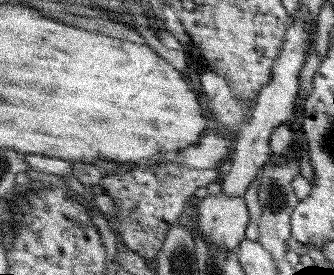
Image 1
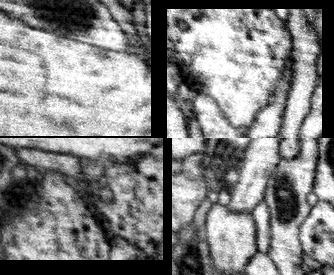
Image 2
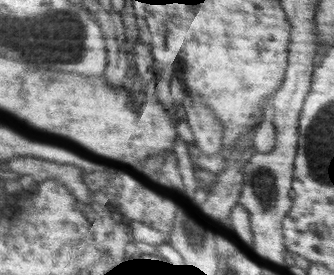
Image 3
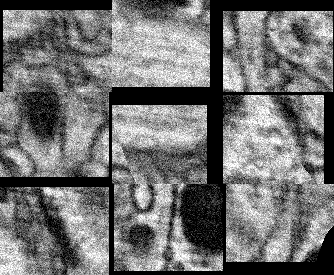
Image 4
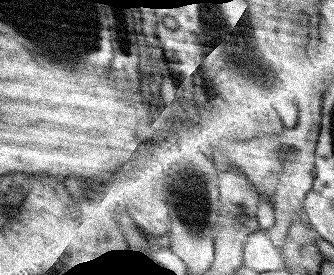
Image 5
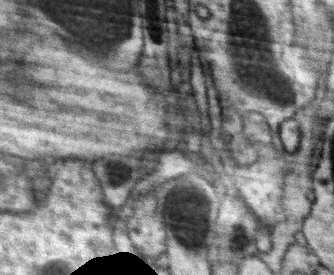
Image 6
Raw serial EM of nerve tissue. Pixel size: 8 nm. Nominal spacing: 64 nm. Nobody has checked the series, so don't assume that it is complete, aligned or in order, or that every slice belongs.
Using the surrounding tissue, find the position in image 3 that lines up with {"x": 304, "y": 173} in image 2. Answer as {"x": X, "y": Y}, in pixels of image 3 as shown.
{"x": 283, "y": 168}

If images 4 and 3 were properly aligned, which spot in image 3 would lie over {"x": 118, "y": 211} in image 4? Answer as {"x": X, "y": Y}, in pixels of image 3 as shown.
{"x": 239, "y": 155}

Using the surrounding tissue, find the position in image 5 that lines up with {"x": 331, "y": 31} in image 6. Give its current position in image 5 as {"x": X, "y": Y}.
{"x": 316, "y": 17}

